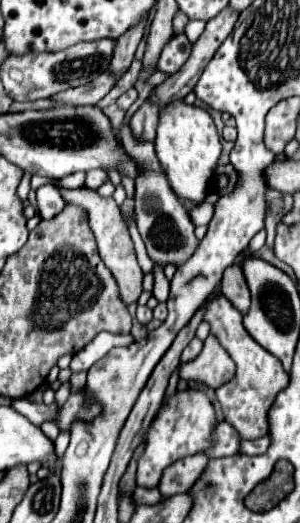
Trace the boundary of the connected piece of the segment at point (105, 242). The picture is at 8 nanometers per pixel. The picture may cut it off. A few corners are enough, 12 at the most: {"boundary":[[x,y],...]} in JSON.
{"boundary":[[88,187],[64,189],[88,213],[106,267],[128,305],[142,293],[142,269],[122,211]]}

